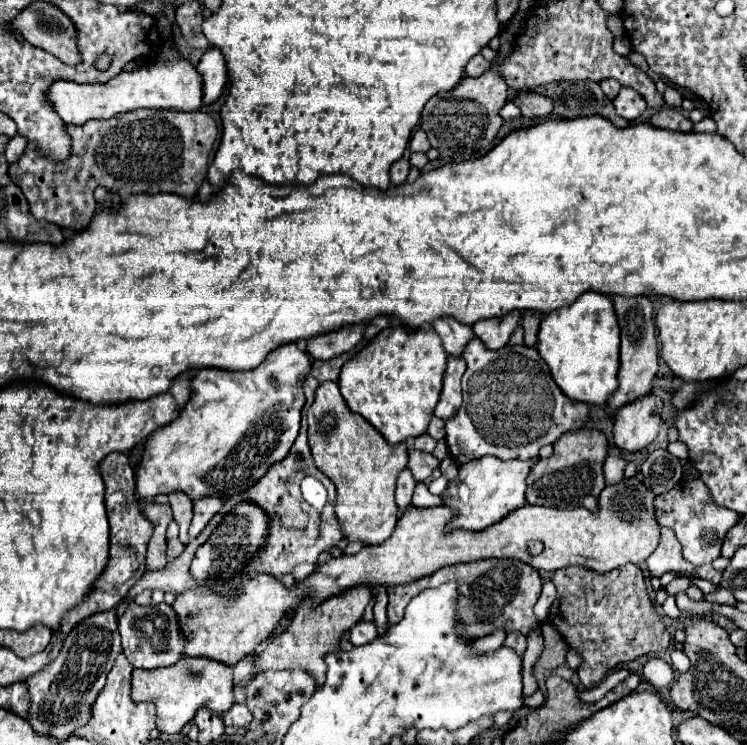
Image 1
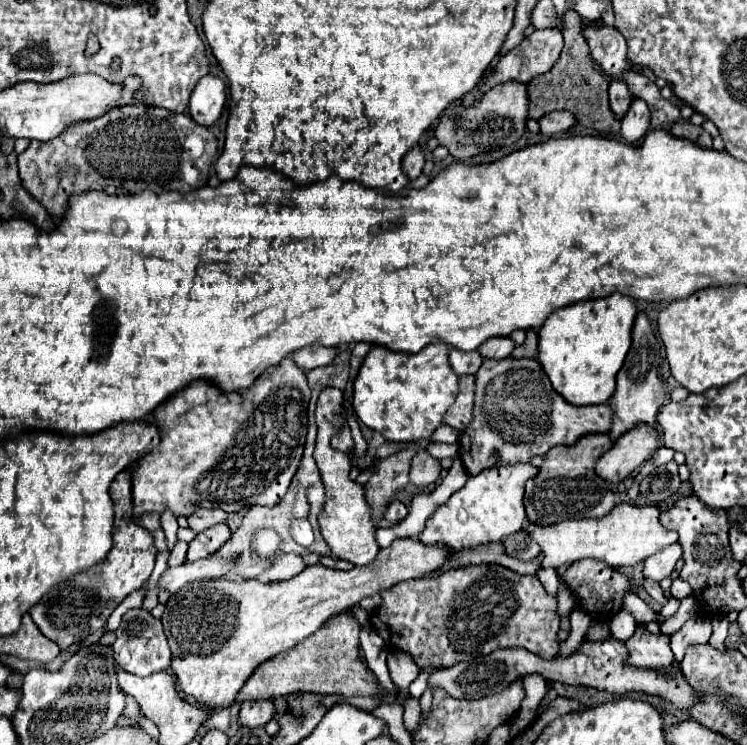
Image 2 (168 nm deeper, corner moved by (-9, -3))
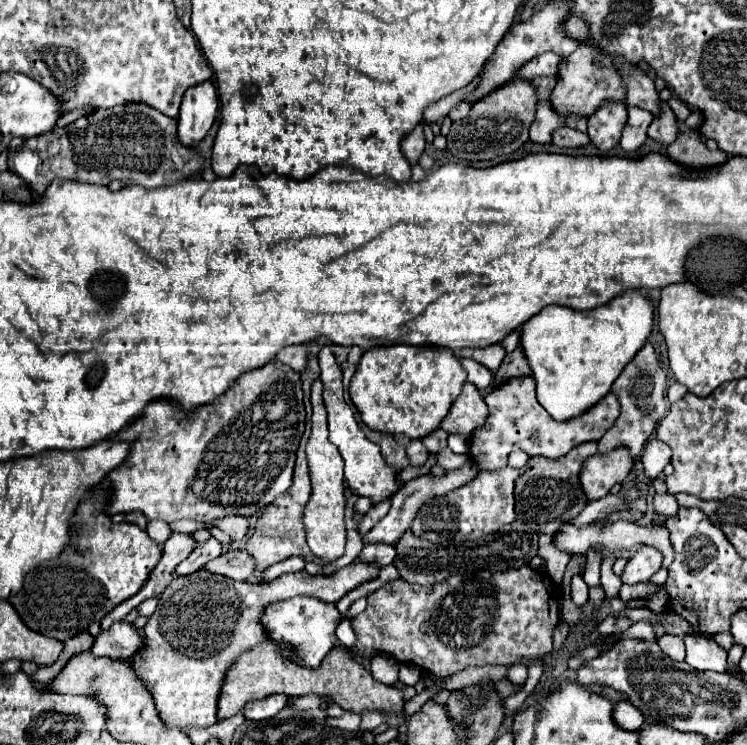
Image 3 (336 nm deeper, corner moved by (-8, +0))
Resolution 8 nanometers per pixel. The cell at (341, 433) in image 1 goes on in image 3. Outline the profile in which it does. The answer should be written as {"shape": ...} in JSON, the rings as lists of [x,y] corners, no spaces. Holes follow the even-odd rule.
{"shape":[[[320,380],[312,384],[312,436],[306,446],[310,480],[312,480],[312,498],[304,510],[304,526],[310,550],[322,558],[324,562],[334,562],[344,556],[346,550],[346,526],[344,526],[344,510],[346,510],[346,496],[344,496],[344,460],[334,444],[328,442],[328,418],[326,408],[320,398]]]}

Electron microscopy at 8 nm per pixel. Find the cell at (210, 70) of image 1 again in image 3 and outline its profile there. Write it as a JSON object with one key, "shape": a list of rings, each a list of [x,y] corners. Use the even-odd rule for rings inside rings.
{"shape":[[[210,80],[188,88],[178,116],[178,138],[186,146],[198,144],[212,128],[218,114],[218,92]]]}

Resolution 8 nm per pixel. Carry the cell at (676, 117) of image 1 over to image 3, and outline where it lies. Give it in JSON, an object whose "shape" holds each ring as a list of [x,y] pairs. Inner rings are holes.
{"shape":[[[696,130],[680,132],[678,138],[666,148],[668,156],[686,166],[714,166],[728,160],[722,150],[708,150]]]}

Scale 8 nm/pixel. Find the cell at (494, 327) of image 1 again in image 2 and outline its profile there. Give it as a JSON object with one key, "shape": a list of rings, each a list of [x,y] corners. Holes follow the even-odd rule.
{"shape":[[[489,339],[489,343],[485,343],[477,349],[477,353],[483,359],[501,361],[501,359],[507,359],[513,349],[515,349],[515,343],[511,339]]]}

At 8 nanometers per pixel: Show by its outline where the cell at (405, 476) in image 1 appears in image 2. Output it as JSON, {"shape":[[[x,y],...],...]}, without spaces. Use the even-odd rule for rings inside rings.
{"shape":[[[393,501],[389,507],[387,507],[387,513],[385,513],[385,519],[389,523],[399,523],[401,519],[405,519],[405,515],[409,513],[407,505],[403,505],[401,501]]]}

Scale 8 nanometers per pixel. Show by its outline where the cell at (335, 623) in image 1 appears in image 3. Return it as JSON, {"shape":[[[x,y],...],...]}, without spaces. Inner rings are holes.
{"shape":[[[272,640],[258,644],[256,648],[244,652],[228,670],[222,692],[220,692],[220,708],[218,718],[230,718],[238,714],[246,702],[260,700],[272,694],[286,694],[286,696],[304,696],[304,694],[318,694],[318,696],[332,696],[336,704],[340,704],[344,710],[350,712],[366,712],[366,710],[386,710],[396,712],[390,716],[388,724],[398,726],[406,722],[404,716],[400,716],[404,706],[402,690],[396,686],[386,686],[382,682],[376,682],[372,674],[354,660],[350,648],[344,644],[338,644],[328,652],[328,656],[322,660],[318,668],[300,666],[292,660],[292,646],[290,644],[272,644]]]}

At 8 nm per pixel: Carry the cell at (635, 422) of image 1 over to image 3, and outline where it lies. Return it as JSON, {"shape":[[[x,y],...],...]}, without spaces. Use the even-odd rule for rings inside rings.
{"shape":[[[620,446],[610,454],[594,454],[584,462],[580,482],[588,500],[604,498],[614,484],[622,484],[634,466],[634,456]]]}

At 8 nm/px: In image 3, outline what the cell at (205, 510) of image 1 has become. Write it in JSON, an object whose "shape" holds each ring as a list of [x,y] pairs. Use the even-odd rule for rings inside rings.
{"shape":[[[210,536],[206,542],[198,544],[198,546],[192,550],[192,554],[190,554],[180,566],[176,566],[176,574],[178,574],[178,576],[192,574],[192,572],[200,570],[208,560],[212,560],[212,558],[216,558],[216,556],[220,556],[220,554],[222,554],[222,544],[220,544],[214,536]]]}

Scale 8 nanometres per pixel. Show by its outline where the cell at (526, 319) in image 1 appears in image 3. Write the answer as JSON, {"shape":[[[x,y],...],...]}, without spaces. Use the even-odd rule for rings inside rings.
{"shape":[[[518,346],[512,354],[508,354],[508,356],[502,360],[502,364],[500,364],[498,372],[496,372],[494,384],[500,384],[500,382],[504,382],[504,380],[508,380],[508,378],[516,378],[516,376],[528,376],[528,374],[530,374],[528,360],[524,360],[524,352],[522,352],[522,348]]]}

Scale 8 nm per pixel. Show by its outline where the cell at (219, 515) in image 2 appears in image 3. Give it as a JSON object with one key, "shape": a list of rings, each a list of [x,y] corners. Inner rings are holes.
{"shape":[[[224,516],[220,520],[216,520],[216,526],[226,532],[232,540],[240,540],[244,538],[244,534],[248,532],[250,524],[248,524],[248,518],[244,516]]]}

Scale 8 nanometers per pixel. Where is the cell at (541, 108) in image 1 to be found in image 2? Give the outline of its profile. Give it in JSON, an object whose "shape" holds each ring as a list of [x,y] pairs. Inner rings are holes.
{"shape":[[[553,111],[547,113],[543,119],[539,119],[539,125],[545,135],[567,133],[575,125],[575,117],[569,111]]]}

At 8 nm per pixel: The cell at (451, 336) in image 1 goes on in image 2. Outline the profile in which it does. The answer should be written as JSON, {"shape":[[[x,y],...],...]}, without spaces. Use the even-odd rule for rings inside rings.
{"shape":[[[449,351],[451,367],[457,375],[475,375],[483,363],[483,359],[477,355],[477,351],[463,353],[463,351]]]}

